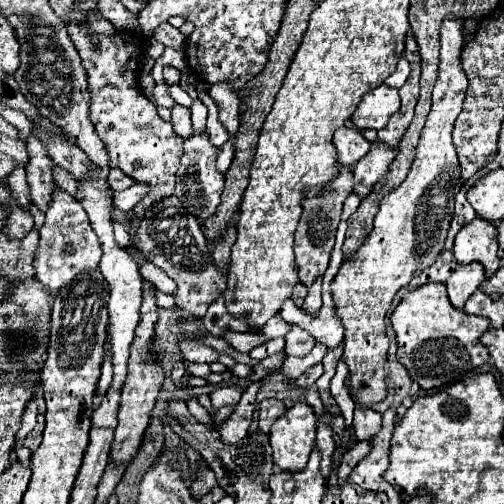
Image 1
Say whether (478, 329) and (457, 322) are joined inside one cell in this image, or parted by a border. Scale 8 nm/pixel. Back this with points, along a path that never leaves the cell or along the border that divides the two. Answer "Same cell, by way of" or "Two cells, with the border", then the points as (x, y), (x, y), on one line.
Same cell, by way of (468, 324)

